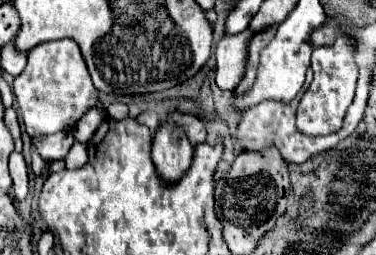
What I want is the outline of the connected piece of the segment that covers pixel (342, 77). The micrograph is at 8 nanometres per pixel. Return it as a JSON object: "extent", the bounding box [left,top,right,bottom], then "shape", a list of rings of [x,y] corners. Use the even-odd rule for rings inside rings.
{"extent":[298,35,358,135],"shape":[[[338,35],[332,45],[314,49],[312,69],[314,79],[298,103],[298,129],[308,135],[328,135],[340,129],[344,113],[356,93],[358,65],[354,59],[354,45],[344,35]]]}

